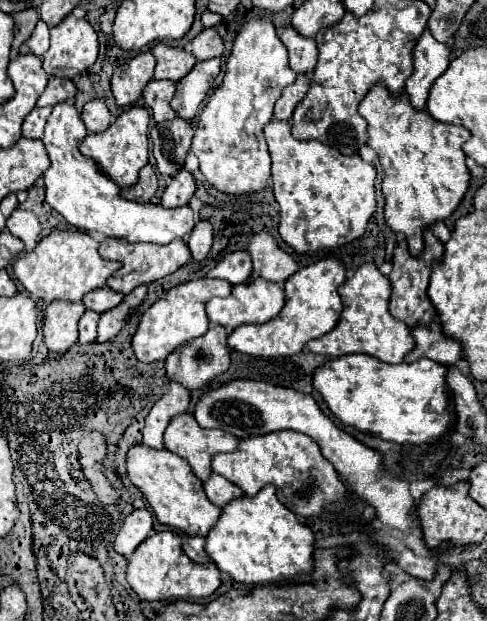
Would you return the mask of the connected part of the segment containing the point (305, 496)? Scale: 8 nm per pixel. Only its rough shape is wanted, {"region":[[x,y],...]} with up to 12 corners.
{"region":[[297,431],[241,439],[211,467],[299,517],[345,501],[319,445]]}

